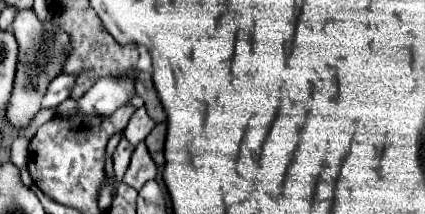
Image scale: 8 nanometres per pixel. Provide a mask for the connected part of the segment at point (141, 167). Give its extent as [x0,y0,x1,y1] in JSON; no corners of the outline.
[123,143,157,191]

